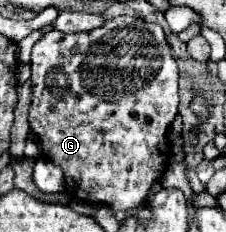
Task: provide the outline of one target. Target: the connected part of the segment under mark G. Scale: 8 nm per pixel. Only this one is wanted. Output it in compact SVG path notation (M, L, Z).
M117 16L105 22L105 26L95 28L91 32L81 32L81 34L63 34L63 32L47 32L41 36L41 40L33 46L31 52L31 106L29 106L29 126L31 132L39 138L41 152L47 160L53 164L61 166L63 176L65 176L65 192L71 198L77 198L81 202L91 202L91 204L109 204L109 210L113 216L117 212L131 212L147 202L147 196L153 188L153 184L159 184L163 180L165 168L167 168L167 152L169 152L169 140L167 132L177 116L177 106L179 106L179 92L177 92L177 62L171 54L169 44L165 42L165 32L159 24L149 24L143 18L137 16Z

